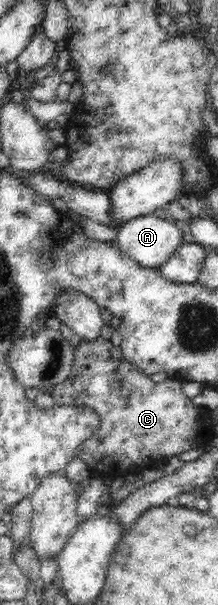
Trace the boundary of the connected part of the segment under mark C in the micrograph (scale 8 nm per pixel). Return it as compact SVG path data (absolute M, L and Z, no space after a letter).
M102 336L96 340L80 340L80 345L74 348L74 364L69 377L60 384L53 386L50 395L58 406L73 405L88 407L96 412L98 428L76 448L76 456L83 460L89 469L96 464L104 464L119 469L127 467L142 468L158 466L174 455L192 450L200 445L200 430L202 421L200 407L195 406L182 389L182 381L170 377L162 382L154 382L149 376L142 374L136 365L128 362L119 346L114 346L110 340Z

